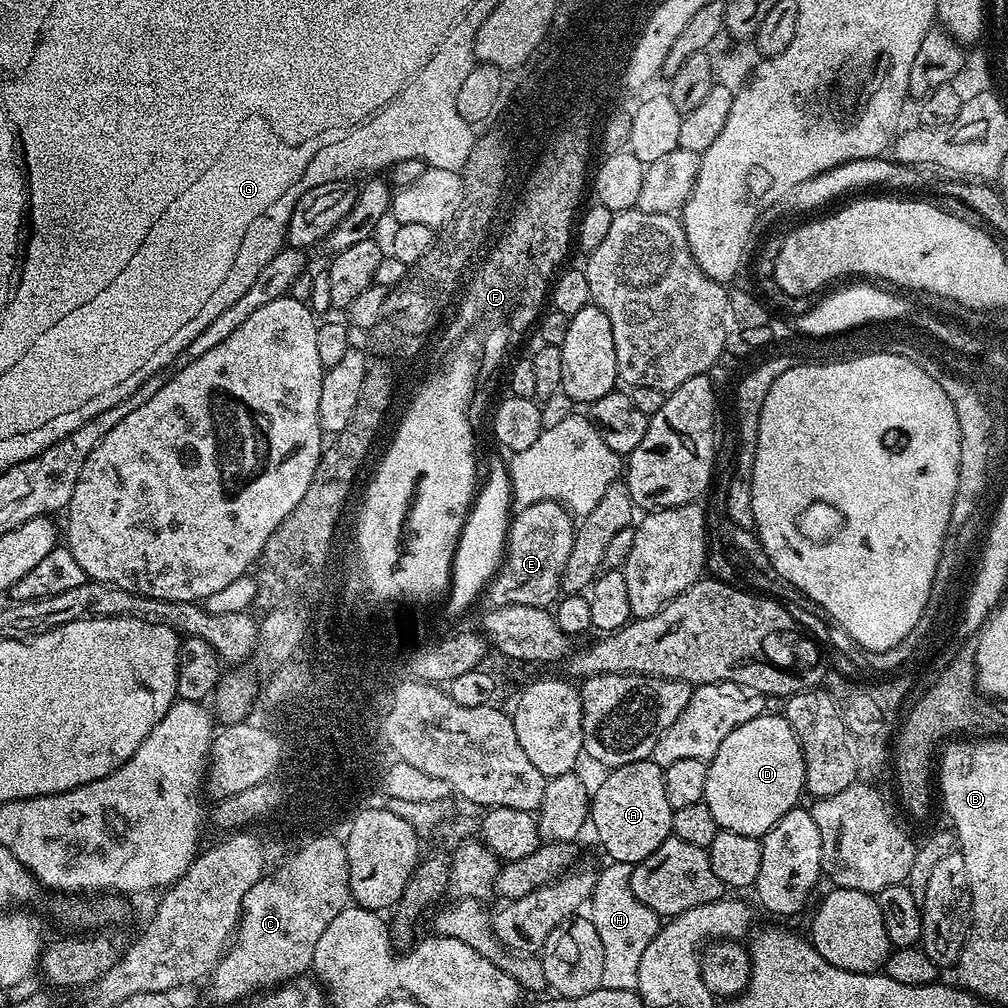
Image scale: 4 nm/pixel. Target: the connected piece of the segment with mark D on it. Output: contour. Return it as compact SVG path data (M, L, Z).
M762 715L746 722L746 726L738 726L734 734L726 737L726 742L718 746L718 754L707 761L706 790L703 804L714 814L717 829L763 838L774 825L780 821L782 814L801 803L800 795L805 795L804 787L804 755L800 749L794 730L783 716Z

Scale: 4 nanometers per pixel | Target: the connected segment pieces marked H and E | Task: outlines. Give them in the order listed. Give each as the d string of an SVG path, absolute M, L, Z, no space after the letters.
M611 861L596 875L595 888L588 903L588 919L601 939L603 950L602 984L604 988L619 987L618 970L622 979L628 981L636 975L638 963L646 946L656 937L660 929L660 917L648 904L633 894L630 863Z
M556 500L526 504L519 511L511 517L508 539L504 545L504 558L486 589L486 597L488 596L492 608L548 608L562 592L563 570L566 569L575 538L574 517Z

